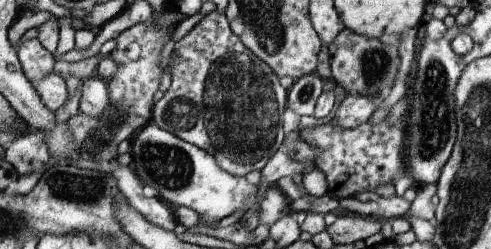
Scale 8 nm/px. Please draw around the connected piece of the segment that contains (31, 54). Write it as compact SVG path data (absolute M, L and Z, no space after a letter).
M38 38L21 43L17 48L17 56L24 75L32 83L36 81L40 83L40 79L53 72L55 63L53 54L42 47Z

